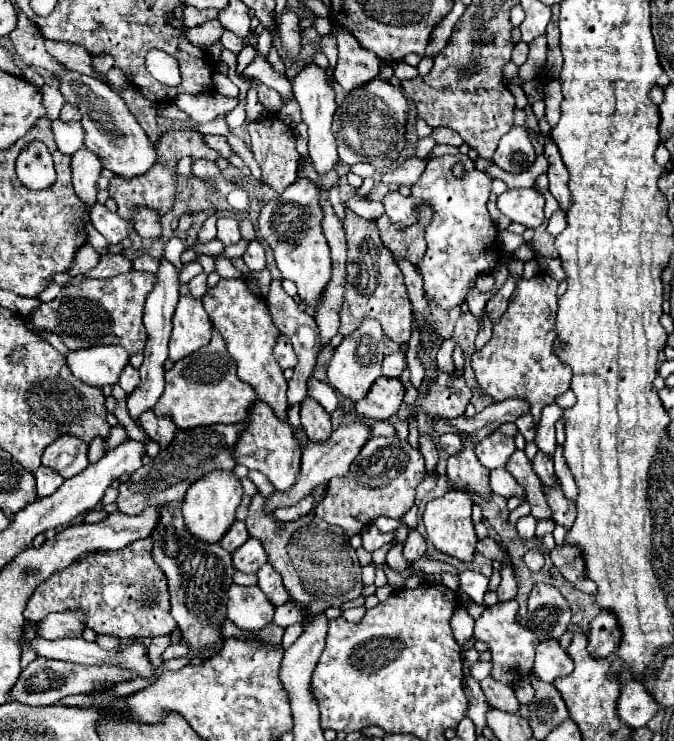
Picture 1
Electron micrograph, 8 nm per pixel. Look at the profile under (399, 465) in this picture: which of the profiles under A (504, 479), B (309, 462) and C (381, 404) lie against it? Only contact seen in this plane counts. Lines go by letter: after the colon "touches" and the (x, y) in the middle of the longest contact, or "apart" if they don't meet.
A: apart
B: touches (351, 462)
C: apart

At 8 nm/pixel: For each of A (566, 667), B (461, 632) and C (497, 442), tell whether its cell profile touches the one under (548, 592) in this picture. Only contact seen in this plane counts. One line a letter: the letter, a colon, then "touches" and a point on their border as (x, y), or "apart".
A: touches (550, 639)
B: apart
C: apart

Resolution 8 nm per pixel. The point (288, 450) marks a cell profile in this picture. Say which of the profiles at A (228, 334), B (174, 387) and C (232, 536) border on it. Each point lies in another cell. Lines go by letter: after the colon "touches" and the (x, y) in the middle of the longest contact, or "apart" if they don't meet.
A: touches (272, 409)
B: touches (249, 410)
C: apart

